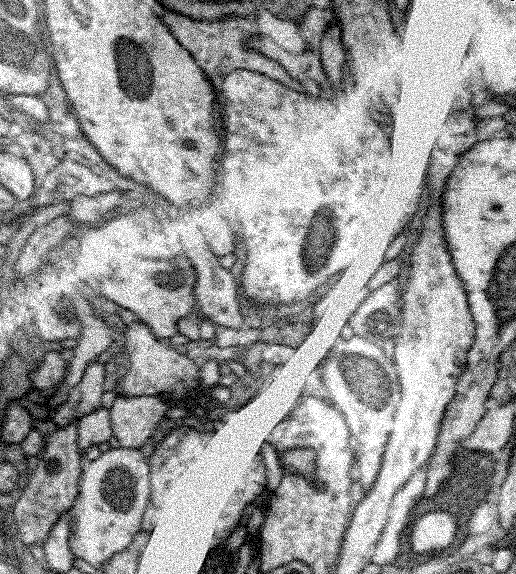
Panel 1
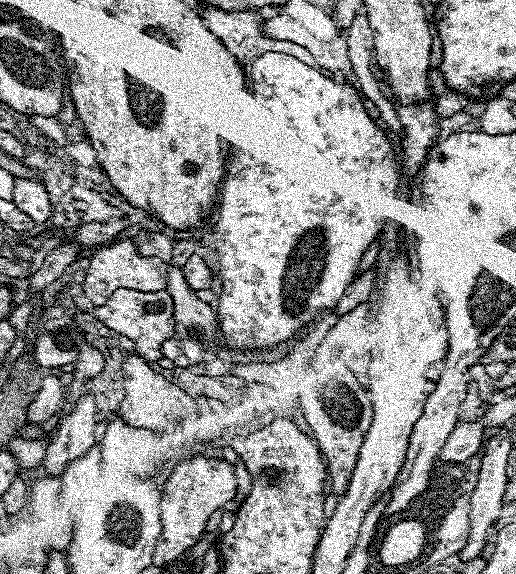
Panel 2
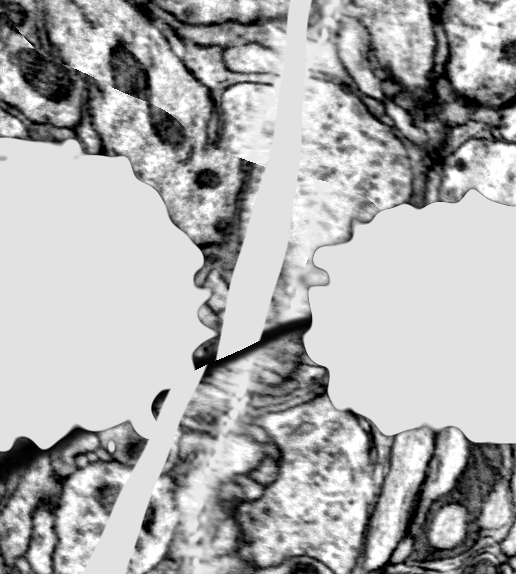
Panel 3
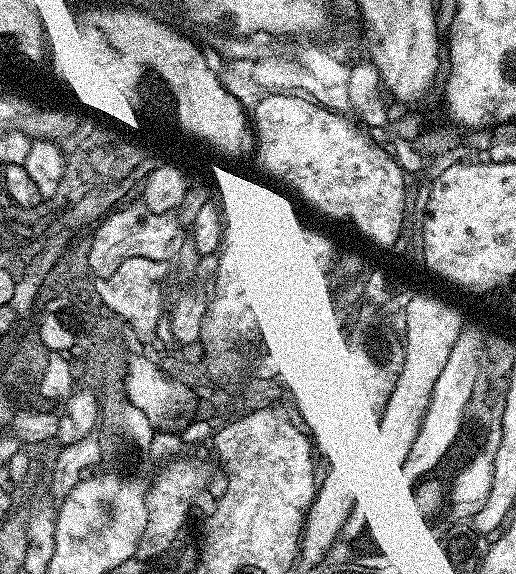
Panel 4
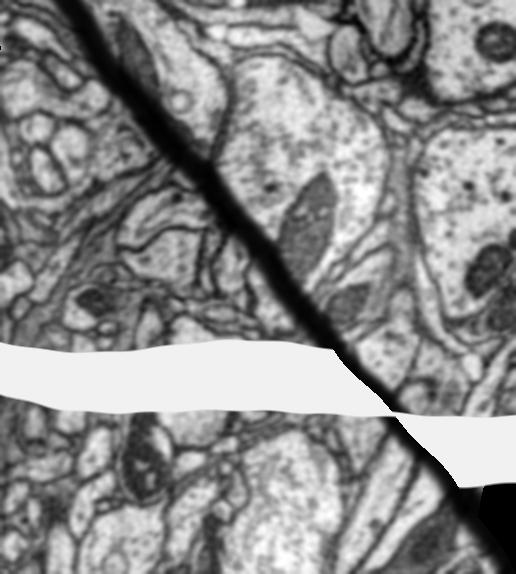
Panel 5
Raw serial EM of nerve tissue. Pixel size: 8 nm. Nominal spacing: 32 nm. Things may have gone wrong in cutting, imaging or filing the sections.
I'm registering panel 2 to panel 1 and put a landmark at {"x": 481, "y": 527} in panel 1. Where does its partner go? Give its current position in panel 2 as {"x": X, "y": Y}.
{"x": 453, "y": 534}

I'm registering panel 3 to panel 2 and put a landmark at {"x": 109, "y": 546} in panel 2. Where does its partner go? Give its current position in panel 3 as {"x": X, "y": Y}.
{"x": 99, "y": 520}

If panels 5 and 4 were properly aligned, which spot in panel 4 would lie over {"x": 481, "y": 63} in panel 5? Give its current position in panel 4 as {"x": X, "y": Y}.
{"x": 500, "y": 89}

